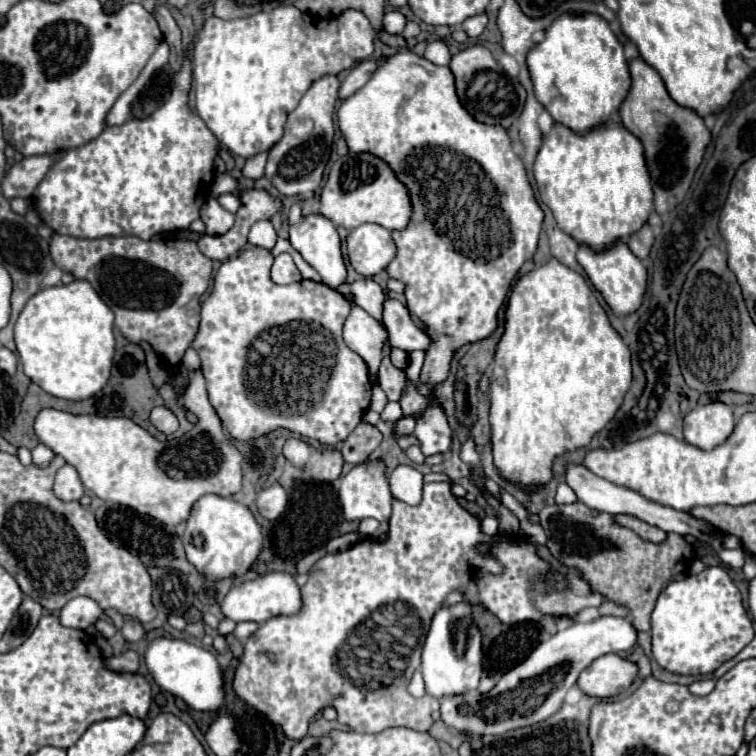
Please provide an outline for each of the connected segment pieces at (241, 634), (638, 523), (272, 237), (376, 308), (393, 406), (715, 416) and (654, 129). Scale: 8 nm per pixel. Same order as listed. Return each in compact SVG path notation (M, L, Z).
M245 621L245 623L237 623L237 629L235 629L235 637L241 641L241 643L245 643L255 631L259 629L259 625L257 623L251 623L251 621Z
M625 513L613 515L613 521L615 521L617 525L621 525L621 527L631 529L633 533L637 533L637 535L639 535L641 539L645 539L645 541L663 543L663 541L667 539L667 533L665 533L663 529L653 527L653 525L649 525L649 523L641 521L641 519L637 519L637 517L633 517L633 515L625 515Z
M257 221L251 231L249 231L249 243L257 245L257 247L265 247L265 249L273 249L277 241L277 233L273 229L271 221Z
M359 279L355 283L345 283L339 289L343 295L351 293L355 297L355 301L371 315L375 317L379 323L383 323L383 303L387 299L383 287L379 283L375 283L373 279Z
M389 403L385 407L385 411L381 413L381 419L385 419L385 421L397 421L401 417L403 417L403 411L401 411L401 405L399 403Z
M715 401L699 405L685 415L683 431L687 433L683 435L687 443L699 449L715 449L721 441L725 441L725 437L729 437L729 433L733 433L733 427L735 419L731 407Z
M641 57L629 61L629 73L631 73L631 87L627 97L619 105L619 117L623 125L631 133L637 133L637 137L643 143L645 163L653 185L655 211L665 213L671 211L679 201L683 201L691 185L691 179L703 159L705 147L711 141L711 133L705 127L703 119L693 109L677 105L669 97L661 75Z

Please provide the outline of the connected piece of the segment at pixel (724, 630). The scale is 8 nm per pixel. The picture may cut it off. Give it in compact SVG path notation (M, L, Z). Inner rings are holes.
M707 567L697 575L671 581L659 595L651 615L655 661L679 675L709 675L733 659L755 637L737 585L721 567Z

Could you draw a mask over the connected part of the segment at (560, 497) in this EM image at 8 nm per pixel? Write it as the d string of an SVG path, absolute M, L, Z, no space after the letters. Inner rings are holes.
M559 483L557 493L555 493L555 503L573 503L573 501L577 501L573 489L569 489L569 485L565 483Z

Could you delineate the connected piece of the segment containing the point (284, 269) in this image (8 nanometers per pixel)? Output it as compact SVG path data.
M281 253L275 257L275 263L273 263L273 269L271 269L271 279L279 285L287 285L287 283L295 283L295 281L301 281L301 273L297 269L297 265L293 263L291 255L289 253Z

